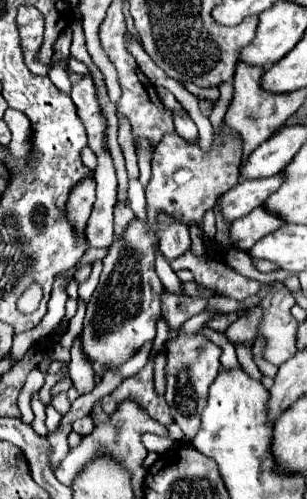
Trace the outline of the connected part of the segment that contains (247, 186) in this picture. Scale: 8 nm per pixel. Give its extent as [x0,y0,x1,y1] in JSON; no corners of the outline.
[218,173,282,223]

